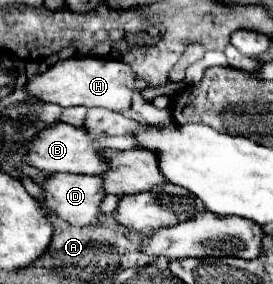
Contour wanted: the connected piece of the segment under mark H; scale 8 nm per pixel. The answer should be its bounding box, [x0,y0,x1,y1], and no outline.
[27,57,137,113]

